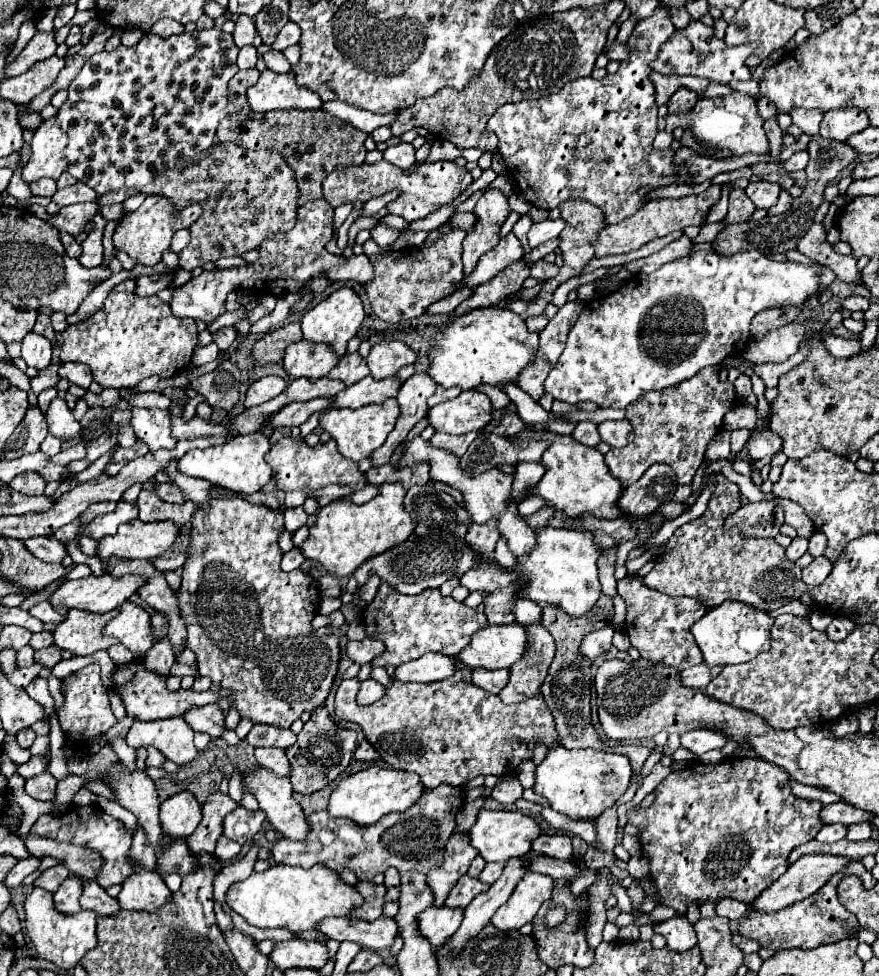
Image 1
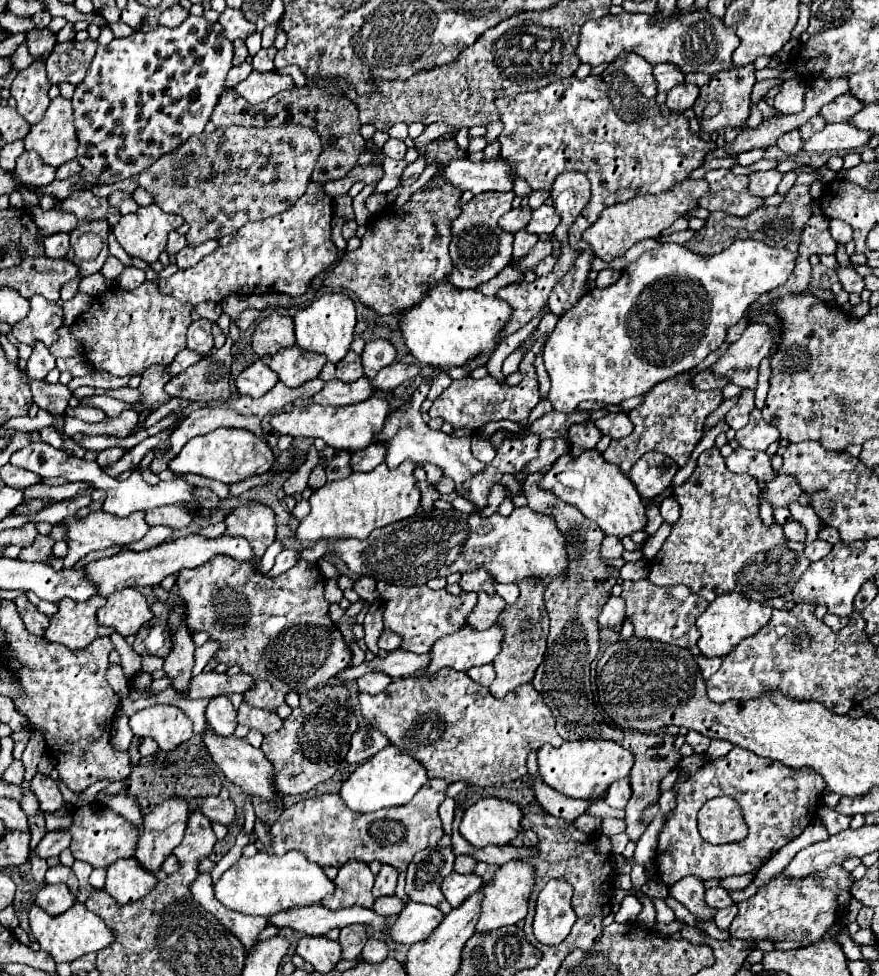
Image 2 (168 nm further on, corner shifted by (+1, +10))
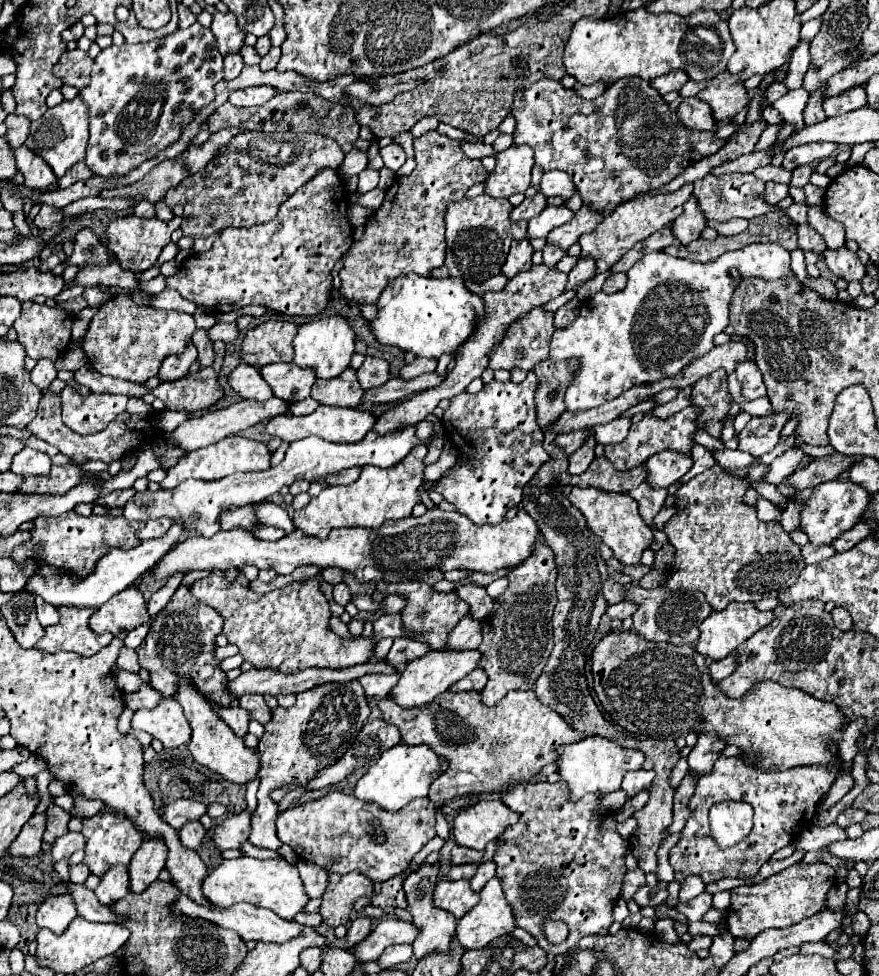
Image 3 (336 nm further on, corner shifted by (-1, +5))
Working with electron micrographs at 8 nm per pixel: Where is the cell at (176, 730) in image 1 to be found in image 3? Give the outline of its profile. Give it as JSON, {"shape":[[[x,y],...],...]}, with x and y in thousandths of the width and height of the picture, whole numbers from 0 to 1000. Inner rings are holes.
{"shape":[[[198,715],[182,717],[173,727],[159,725],[150,734],[150,744],[182,758],[187,766],[203,766],[216,760],[216,742],[207,732],[207,723]]]}

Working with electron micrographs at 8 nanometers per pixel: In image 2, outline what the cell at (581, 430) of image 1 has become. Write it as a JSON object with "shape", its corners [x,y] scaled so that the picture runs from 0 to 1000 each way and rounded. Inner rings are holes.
{"shape":[[[676,431],[655,433],[646,442],[646,450],[651,452],[651,460],[655,460],[655,464],[660,464],[660,460],[673,460],[673,458],[678,458],[683,448],[685,448],[685,444],[678,440]]]}

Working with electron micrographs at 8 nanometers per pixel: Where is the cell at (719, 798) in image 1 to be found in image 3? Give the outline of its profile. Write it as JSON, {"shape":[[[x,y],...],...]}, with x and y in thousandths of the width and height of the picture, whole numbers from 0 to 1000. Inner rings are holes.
{"shape":[[[817,777],[810,791],[803,797],[796,797],[792,803],[792,811],[785,818],[787,836],[783,838],[774,863],[762,871],[762,885],[767,889],[767,902],[776,904],[776,900],[785,895],[805,895],[799,898],[801,906],[815,904],[819,900],[851,900],[858,898],[876,877],[901,865],[906,855],[915,848],[915,844],[924,844],[924,836],[931,830],[933,820],[947,807],[951,799],[951,787],[942,785],[906,785],[899,789],[858,789],[849,785],[842,777]],[[819,820],[846,820],[858,828],[858,848],[833,869],[819,869],[808,857],[805,830],[812,822]]]}

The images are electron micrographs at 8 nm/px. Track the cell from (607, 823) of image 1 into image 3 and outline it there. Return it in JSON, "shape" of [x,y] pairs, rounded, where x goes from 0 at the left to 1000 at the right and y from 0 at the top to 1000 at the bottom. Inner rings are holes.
{"shape":[[[724,789],[724,791],[712,791],[708,799],[708,809],[714,814],[714,818],[724,816],[735,803],[744,799],[744,789]]]}

